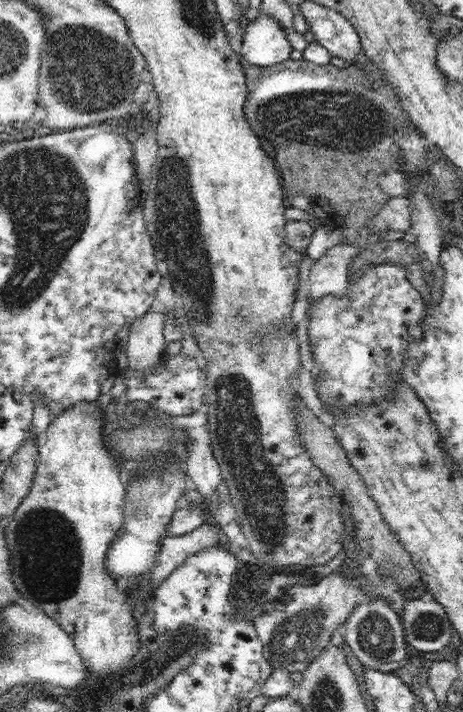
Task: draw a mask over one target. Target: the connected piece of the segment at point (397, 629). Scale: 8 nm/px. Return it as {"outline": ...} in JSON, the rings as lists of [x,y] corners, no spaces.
{"outline":[[[368,599],[351,610],[345,622],[344,636],[348,646],[365,668],[390,662],[406,662],[406,634],[404,633],[401,614],[397,613],[384,599]]]}

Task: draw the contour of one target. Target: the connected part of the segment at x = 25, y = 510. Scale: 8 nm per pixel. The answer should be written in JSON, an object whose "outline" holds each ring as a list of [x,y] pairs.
{"outline":[[[81,401],[74,404],[72,408],[65,409],[65,412],[60,415],[56,415],[56,418],[49,425],[45,442],[40,444],[39,461],[35,468],[31,489],[24,501],[16,509],[13,519],[3,528],[8,550],[12,552],[12,582],[16,584],[16,590],[26,600],[30,600],[34,606],[44,610],[72,638],[78,652],[84,659],[84,664],[87,664],[89,673],[92,672],[94,676],[110,676],[110,674],[116,674],[118,670],[121,672],[124,666],[128,664],[128,660],[140,648],[139,628],[138,622],[136,622],[132,614],[132,600],[128,599],[128,595],[117,592],[116,581],[104,567],[104,556],[108,552],[108,546],[114,540],[116,532],[120,530],[120,526],[124,522],[124,511],[121,509],[124,508],[125,486],[120,482],[120,480],[124,480],[124,478],[120,478],[120,472],[124,472],[124,470],[118,470],[118,464],[116,464],[118,458],[114,458],[116,454],[106,450],[104,444],[102,444],[102,422],[105,422],[105,420],[102,420],[102,412],[100,412],[98,402],[94,404],[94,402],[90,401]]]}

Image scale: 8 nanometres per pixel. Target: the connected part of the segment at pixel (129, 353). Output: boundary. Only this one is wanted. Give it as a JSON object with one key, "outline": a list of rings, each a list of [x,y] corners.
{"outline":[[[149,309],[130,325],[128,348],[125,352],[128,368],[132,371],[148,371],[161,362],[167,345],[163,335],[164,321],[163,312]]]}

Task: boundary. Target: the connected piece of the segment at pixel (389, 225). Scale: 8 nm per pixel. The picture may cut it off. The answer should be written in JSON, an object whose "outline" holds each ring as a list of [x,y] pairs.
{"outline":[[[407,195],[391,197],[382,210],[366,222],[370,232],[384,234],[388,230],[405,232],[411,229],[410,206],[412,199]]]}

